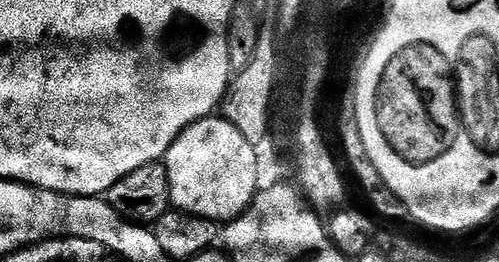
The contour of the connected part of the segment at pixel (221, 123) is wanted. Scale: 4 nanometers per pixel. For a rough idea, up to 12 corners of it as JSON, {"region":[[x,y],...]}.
{"region":[[223,116],[162,160],[179,212],[228,223],[258,192],[256,146]]}

